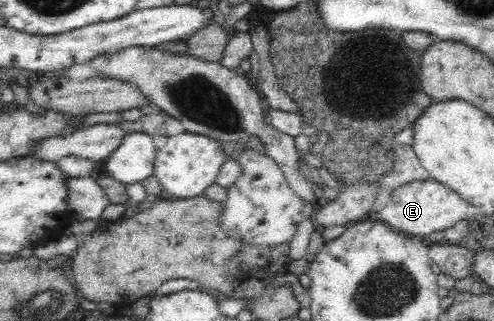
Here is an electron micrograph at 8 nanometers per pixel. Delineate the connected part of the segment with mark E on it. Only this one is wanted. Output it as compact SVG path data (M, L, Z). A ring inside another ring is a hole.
M429 178L412 181L397 188L397 191L391 194L391 200L374 217L396 232L406 233L408 236L421 234L427 238L431 232L441 232L458 222L469 221L469 205L457 192Z

